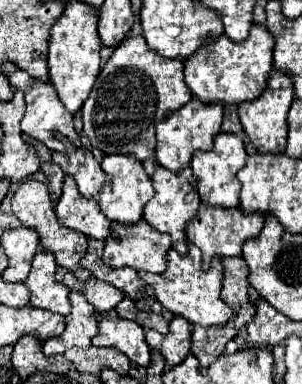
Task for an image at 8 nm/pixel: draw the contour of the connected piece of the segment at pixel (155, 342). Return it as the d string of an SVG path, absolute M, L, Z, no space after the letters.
M175 316L169 324L169 334L163 336L155 330L145 332L145 340L151 348L159 350L165 358L165 364L169 368L181 364L185 356L189 354L189 342L191 342L191 324L185 318Z

